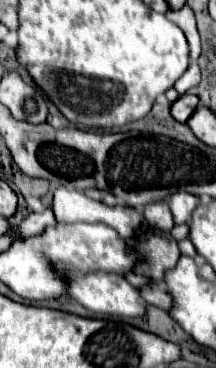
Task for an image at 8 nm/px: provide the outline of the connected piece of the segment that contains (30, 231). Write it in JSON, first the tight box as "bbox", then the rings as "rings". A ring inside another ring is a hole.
{"bbox":[21,209,57,237],"rings":[[[45,209],[43,213],[31,213],[23,223],[21,223],[21,235],[23,237],[33,237],[43,233],[47,227],[57,225],[57,219],[51,209]]]}

